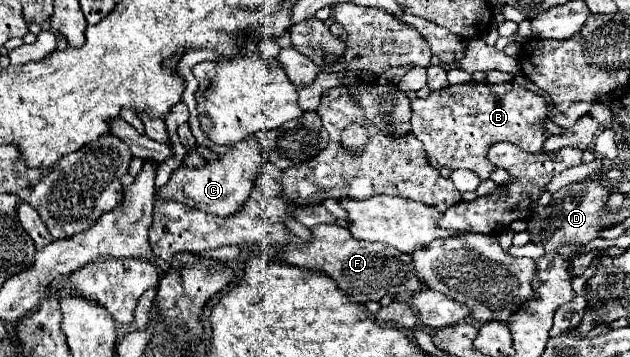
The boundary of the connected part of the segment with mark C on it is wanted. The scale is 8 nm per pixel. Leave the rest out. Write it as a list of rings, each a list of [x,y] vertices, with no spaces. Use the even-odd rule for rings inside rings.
[[[248,137],[248,141],[240,141],[232,145],[232,151],[226,153],[220,161],[210,161],[202,169],[192,167],[178,167],[172,171],[168,183],[156,191],[162,201],[176,201],[204,213],[212,213],[218,217],[232,217],[240,211],[240,207],[248,201],[248,191],[252,189],[260,167],[266,163],[266,155],[258,137]]]

